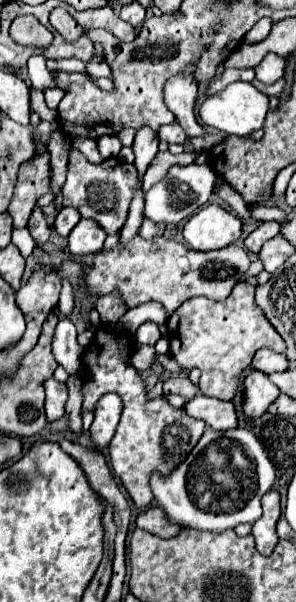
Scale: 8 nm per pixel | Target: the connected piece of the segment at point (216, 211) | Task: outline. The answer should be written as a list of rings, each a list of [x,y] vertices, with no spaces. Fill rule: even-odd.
[[[205,204],[189,218],[183,238],[191,250],[217,250],[233,244],[243,234],[243,222],[219,204]]]

